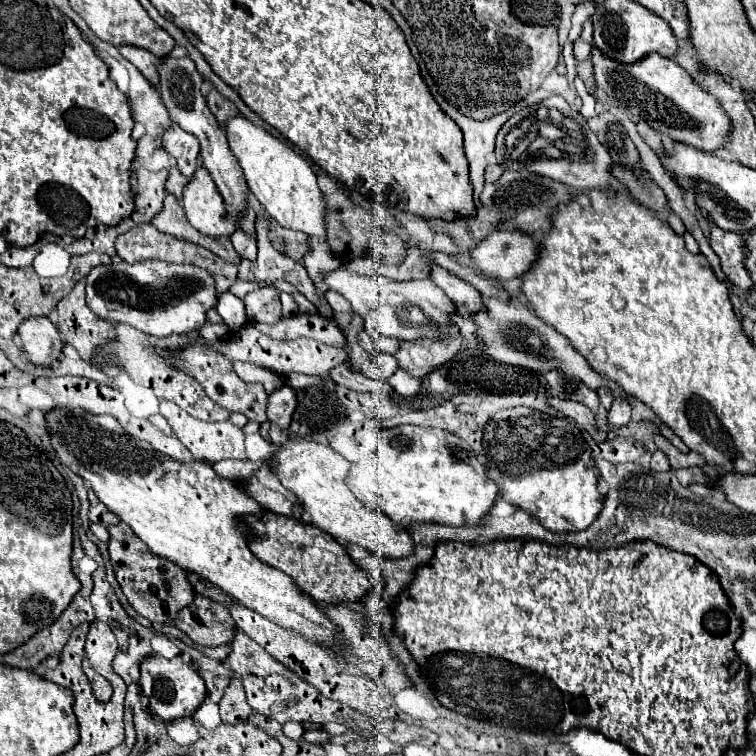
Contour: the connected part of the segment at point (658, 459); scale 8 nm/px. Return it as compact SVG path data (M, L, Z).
M662 451L652 453L650 469L654 469L654 471L668 471L668 469L670 469L670 463L668 463L668 459L666 459L666 455L664 455Z

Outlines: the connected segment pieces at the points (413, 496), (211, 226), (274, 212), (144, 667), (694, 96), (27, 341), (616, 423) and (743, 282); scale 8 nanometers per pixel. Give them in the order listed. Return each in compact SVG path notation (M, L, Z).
M400 425L392 429L384 429L386 435L386 449L384 443L380 451L376 451L366 463L354 463L346 475L348 489L368 507L380 507L394 523L408 527L408 523L422 521L422 523L440 523L440 525L478 525L482 517L490 511L498 487L494 481L486 477L486 465L480 461L478 455L470 449L466 441L460 437L442 431L442 429L426 429L416 425Z
M198 167L190 183L184 187L182 205L188 221L204 235L232 235L234 223L224 211L224 201L208 175L206 167Z
M242 115L226 123L226 137L232 153L244 169L250 191L262 203L266 213L284 229L302 231L308 235L308 253L304 255L304 267L308 269L308 275L316 281L322 275L322 271L338 269L342 265L342 259L332 253L332 247L328 247L326 201L310 165L282 141L266 133L262 127L252 125Z
M150 655L140 665L140 689L148 697L150 713L164 723L182 719L182 717L190 717L202 705L202 701L206 697L206 685L202 681L202 677L198 675L198 671L192 665L184 663L180 659L180 655L174 659Z
M592 47L590 59L594 63L596 87L616 107L630 111L628 115L634 123L648 121L648 125L658 133L668 135L680 143L702 147L706 151L720 149L724 145L730 131L730 119L716 99L702 91L676 61L652 53L632 65L624 65L608 59L596 47Z
M30 317L18 327L18 335L24 341L24 351L30 355L34 365L48 367L60 359L64 341L60 339L58 327L48 317Z
M614 399L608 409L608 423L612 429L620 429L630 421L630 403L624 399Z
M714 249L714 253L722 261L722 271L726 277L740 287L744 293L752 289L752 279L748 271L744 271L744 259L748 259L748 251L744 249Z

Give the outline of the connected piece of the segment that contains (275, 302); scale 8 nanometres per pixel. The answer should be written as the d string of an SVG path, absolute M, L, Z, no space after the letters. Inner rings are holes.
M262 287L254 293L248 293L244 297L246 315L252 321L258 323L276 323L282 319L282 307L280 307L280 295L272 287Z

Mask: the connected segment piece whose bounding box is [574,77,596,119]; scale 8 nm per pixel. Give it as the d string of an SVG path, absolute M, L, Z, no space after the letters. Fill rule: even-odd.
M576 77L574 81L574 85L577 91L577 94L582 99L582 107L580 110L580 113L583 117L586 117L586 119L590 119L590 117L595 116L595 100L592 96L590 96L585 88L585 85L582 80L580 80L578 77Z

